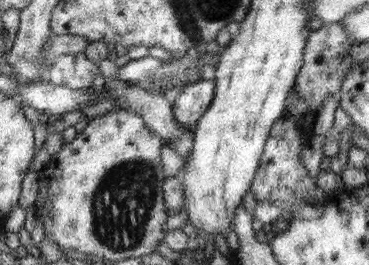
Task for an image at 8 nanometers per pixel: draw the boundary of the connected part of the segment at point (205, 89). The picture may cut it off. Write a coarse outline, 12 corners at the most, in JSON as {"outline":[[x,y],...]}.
{"outline":[[215,82],[184,85],[173,102],[177,122],[192,130],[209,111]]}

